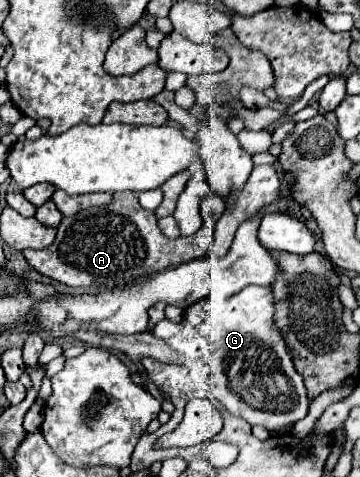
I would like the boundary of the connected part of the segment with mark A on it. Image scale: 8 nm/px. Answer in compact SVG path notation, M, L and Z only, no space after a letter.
M133 191L113 193L113 203L103 207L91 207L71 217L63 217L57 211L55 203L47 201L45 205L37 207L35 219L45 227L57 227L61 223L55 241L49 245L49 249L41 251L25 249L23 255L29 261L29 265L37 269L41 275L71 287L95 287L95 289L125 287L127 283L133 283L143 275L205 255L205 251L213 241L215 223L223 211L225 211L225 201L211 191L201 203L201 217L203 217L201 229L193 233L193 237L179 237L169 241L167 237L161 235L155 213L143 209Z

